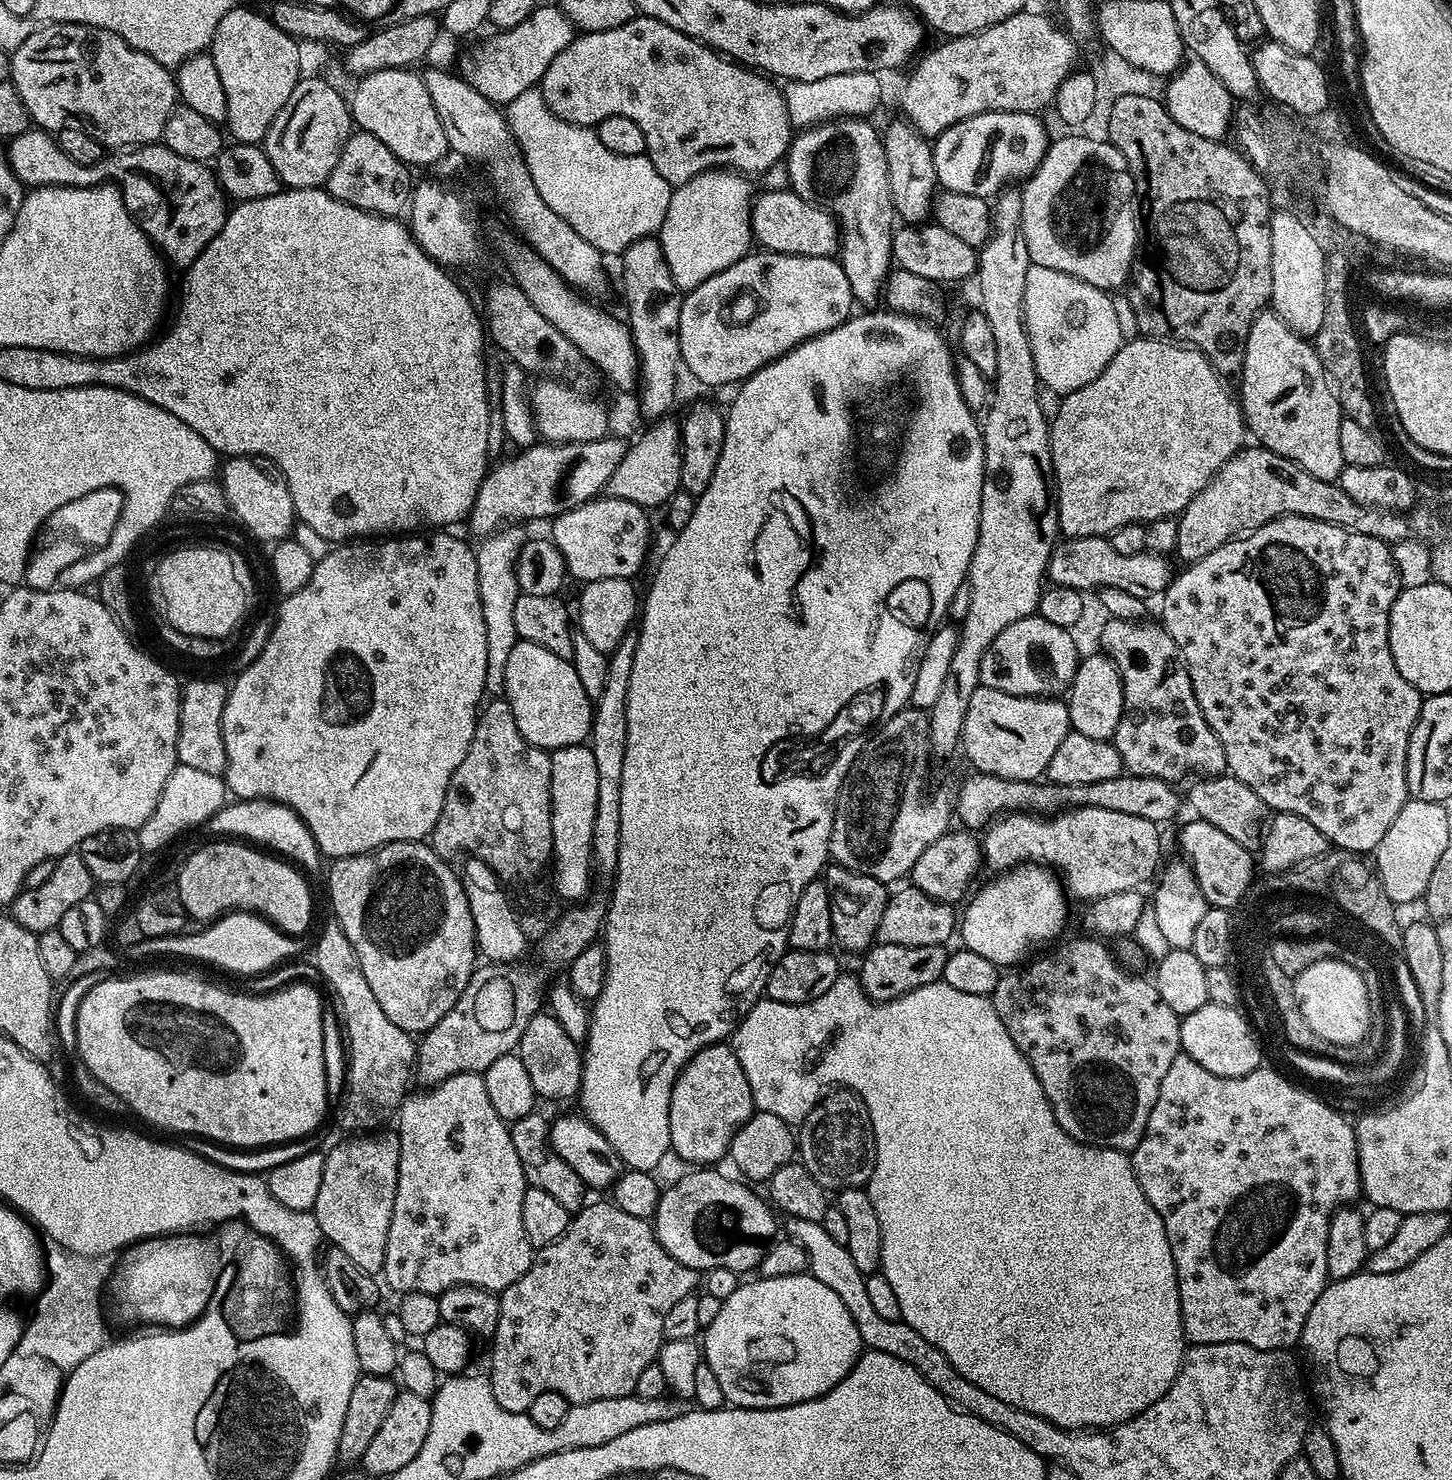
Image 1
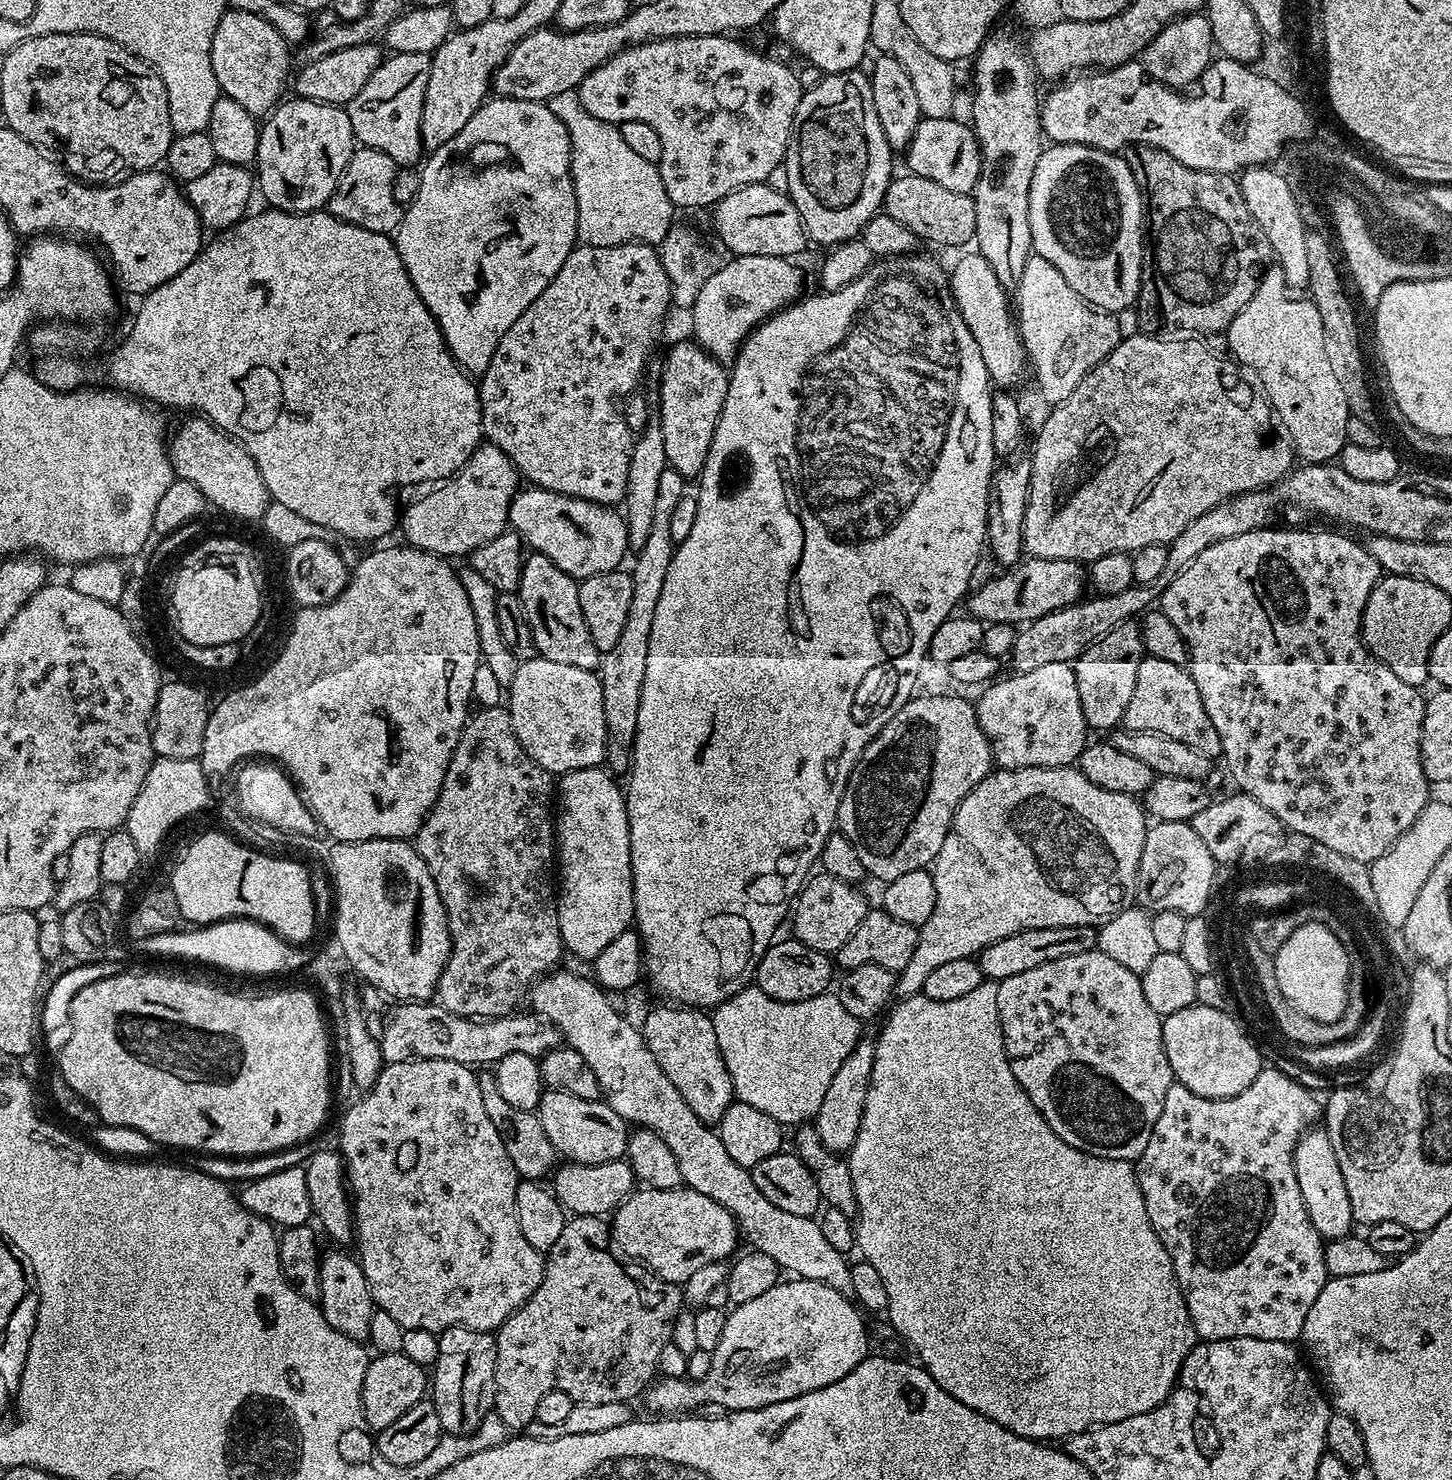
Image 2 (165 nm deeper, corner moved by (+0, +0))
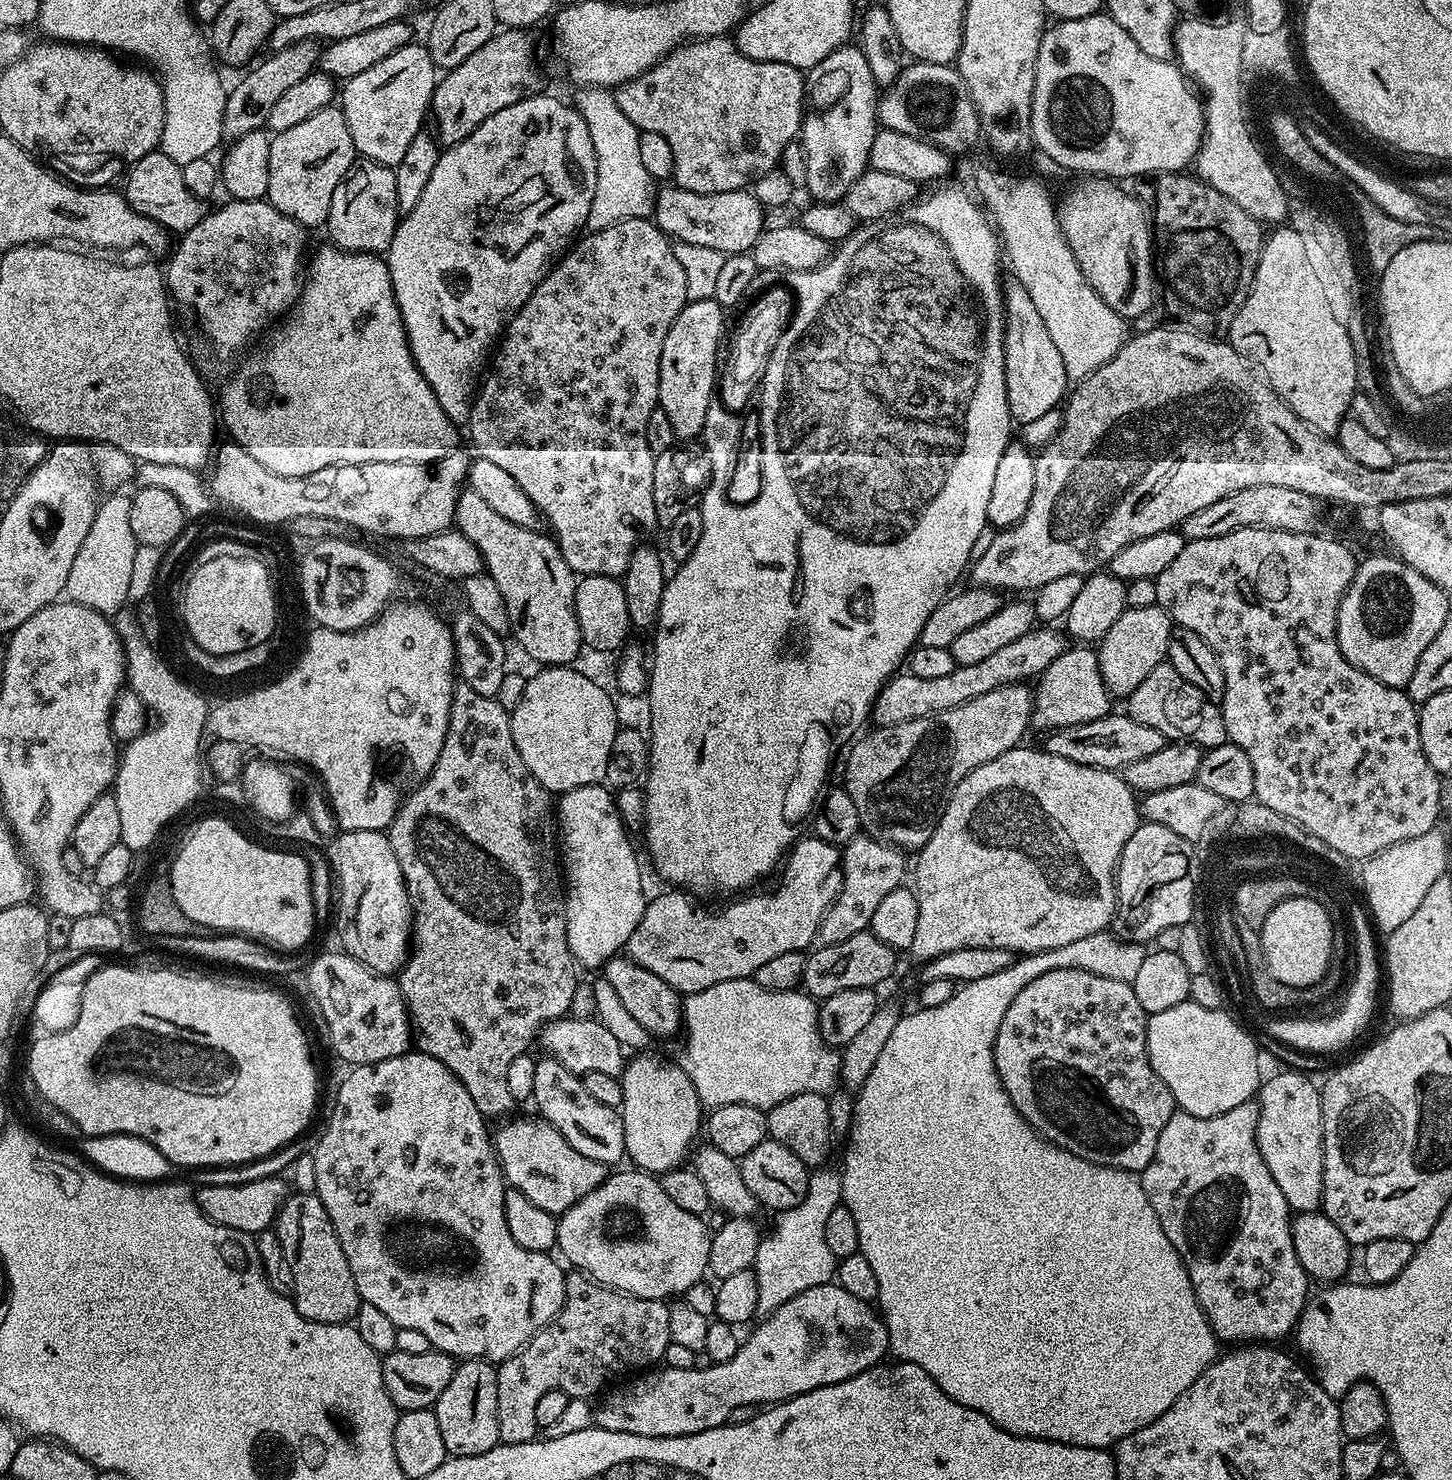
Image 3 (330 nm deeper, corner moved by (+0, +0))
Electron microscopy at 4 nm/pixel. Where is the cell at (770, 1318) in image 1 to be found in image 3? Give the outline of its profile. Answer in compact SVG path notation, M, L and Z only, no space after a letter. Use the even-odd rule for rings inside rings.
M836 1282L802 1290L794 1298L790 1298L790 1302L778 1306L761 1320L764 1321L746 1336L738 1354L734 1354L730 1362L713 1364L708 1369L678 1370L664 1366L656 1370L661 1372L653 1371L651 1374L640 1374L629 1379L632 1381L622 1385L617 1392L609 1391L603 1397L605 1400L600 1405L595 1405L595 1427L639 1436L698 1434L702 1430L729 1423L732 1420L732 1411L736 1408L771 1406L815 1388L830 1386L834 1382L846 1382L846 1378L854 1378L854 1374L862 1374L862 1370L881 1363L890 1352L888 1331L873 1305L867 1300L854 1298L854 1294L846 1294L846 1290Z

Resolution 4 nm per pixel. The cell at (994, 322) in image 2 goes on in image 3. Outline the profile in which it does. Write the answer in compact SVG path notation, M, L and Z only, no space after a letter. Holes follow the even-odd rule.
M1015 280L1004 288L1004 373L1006 374L1007 405L1013 421L1022 426L1057 407L1067 395L1070 381L1062 356L1050 337L1046 324L1039 317L1030 294Z

